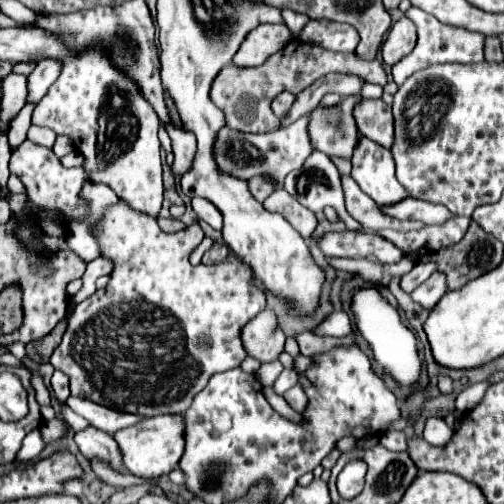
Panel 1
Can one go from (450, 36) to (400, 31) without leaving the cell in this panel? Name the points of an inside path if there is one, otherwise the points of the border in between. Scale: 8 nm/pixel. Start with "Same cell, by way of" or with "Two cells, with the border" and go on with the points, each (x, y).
Two cells, with the border (392, 67), (413, 51), (417, 41), (416, 27), (412, 25), (411, 21), (406, 19), (405, 15)

